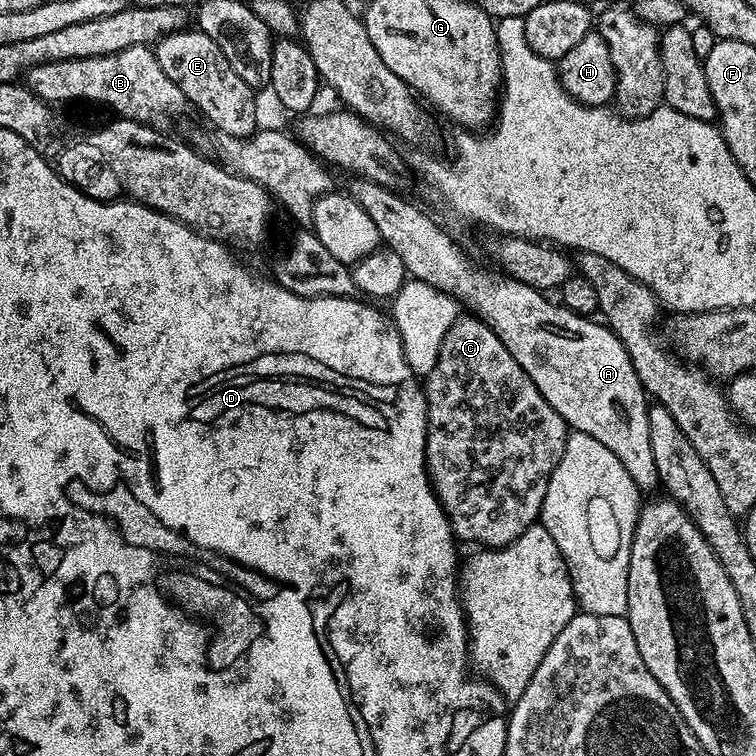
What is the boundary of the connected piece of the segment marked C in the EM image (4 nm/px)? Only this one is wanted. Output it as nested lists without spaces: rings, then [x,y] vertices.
[[[461,315],[449,326],[434,370],[428,372],[422,384],[424,397],[428,403],[428,437],[426,438],[428,479],[432,481],[432,486],[438,486],[436,494],[442,494],[440,504],[444,507],[449,522],[452,523],[453,533],[461,541],[473,540],[476,546],[487,546],[489,549],[495,550],[503,548],[505,544],[514,543],[528,527],[539,521],[542,502],[546,498],[552,471],[554,466],[558,466],[558,462],[566,450],[570,429],[567,422],[558,414],[558,410],[554,410],[554,406],[550,406],[550,402],[546,402],[546,398],[542,398],[542,394],[538,394],[538,386],[534,386],[534,382],[530,382],[526,370],[522,370],[522,366],[518,366],[518,362],[514,362],[510,350],[506,350],[506,346],[502,346],[502,342],[494,334],[494,330],[490,330],[490,326],[475,315],[465,315]]]

